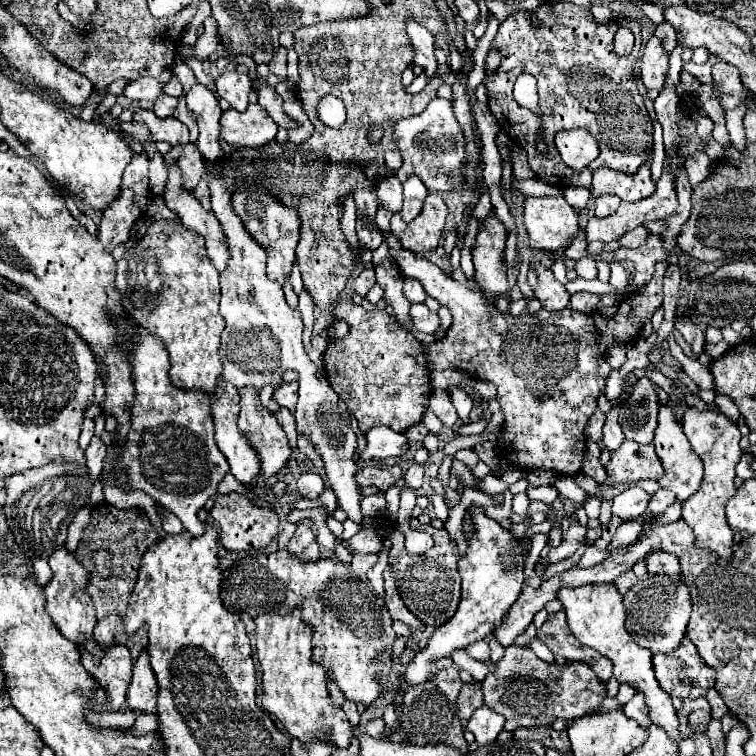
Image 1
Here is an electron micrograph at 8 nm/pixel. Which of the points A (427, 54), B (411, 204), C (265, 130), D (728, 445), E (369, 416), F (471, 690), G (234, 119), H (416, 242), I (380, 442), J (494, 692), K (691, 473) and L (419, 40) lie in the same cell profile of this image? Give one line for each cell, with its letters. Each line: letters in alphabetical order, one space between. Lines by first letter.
A L
B
C G
D
E
F
H
I
J
K

